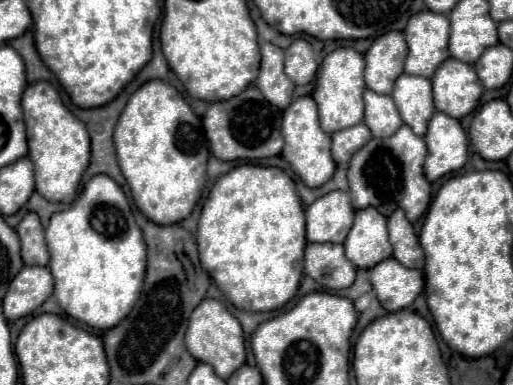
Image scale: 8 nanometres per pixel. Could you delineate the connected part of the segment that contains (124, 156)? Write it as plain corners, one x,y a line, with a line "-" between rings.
151,80
131,94
113,134
121,172
139,210
155,224
185,220
205,186
209,158
207,138
199,116
167,82

